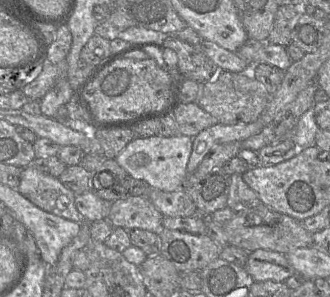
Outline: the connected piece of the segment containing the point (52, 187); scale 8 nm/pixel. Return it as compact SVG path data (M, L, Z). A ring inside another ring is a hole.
M32 164L22 169L17 191L48 213L78 223L84 221L75 206L76 194L59 178L44 174Z

